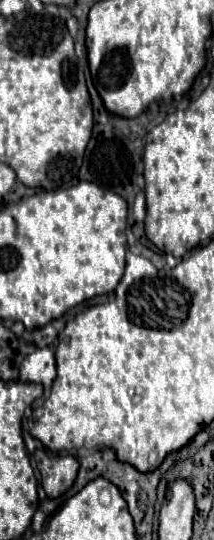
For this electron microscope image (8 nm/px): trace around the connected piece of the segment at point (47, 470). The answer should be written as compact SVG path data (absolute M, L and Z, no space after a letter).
M40 454L36 466L40 470L40 482L48 498L58 498L64 492L68 492L78 474L78 460L72 454Z

